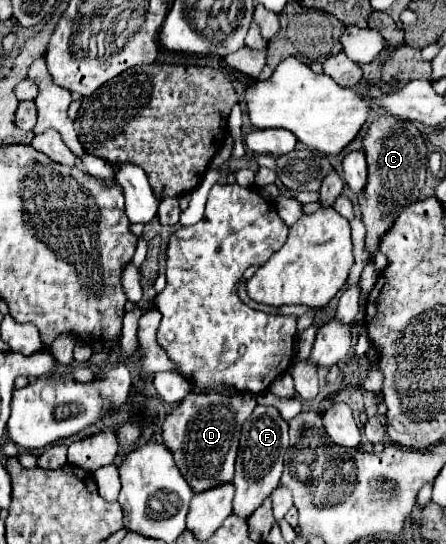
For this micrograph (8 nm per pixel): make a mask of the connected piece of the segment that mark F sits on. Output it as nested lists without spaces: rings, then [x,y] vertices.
[[[256,405],[252,415],[246,419],[246,425],[242,425],[240,435],[240,449],[236,459],[236,475],[234,475],[234,513],[238,517],[250,517],[254,509],[260,507],[260,503],[274,491],[274,487],[280,481],[282,475],[282,463],[284,453],[288,451],[288,423],[282,419],[280,411],[272,405]]]

